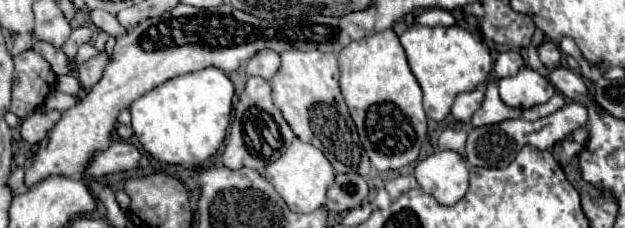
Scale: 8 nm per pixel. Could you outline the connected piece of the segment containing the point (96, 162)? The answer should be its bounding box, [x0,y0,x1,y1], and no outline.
[86,140,140,178]

